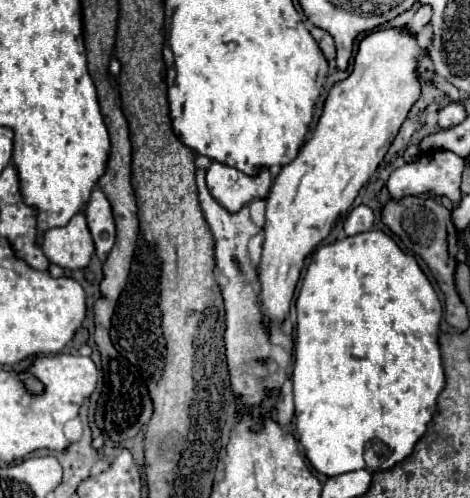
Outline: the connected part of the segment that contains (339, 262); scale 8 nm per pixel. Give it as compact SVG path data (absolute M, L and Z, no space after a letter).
M368 230L356 236L348 236L344 240L336 240L332 244L324 244L310 258L310 264L308 264L308 270L306 270L306 276L302 280L302 288L296 300L296 310L298 310L298 324L295 329L296 362L294 362L294 374L292 374L294 404L296 404L296 430L298 430L298 440L302 442L305 450L304 454L312 467L326 476L338 476L338 474L360 470L360 468L368 472L388 470L394 464L402 462L412 452L418 438L426 432L426 426L432 420L434 410L436 410L436 398L445 386L442 356L440 356L440 346L438 346L438 326L442 318L442 304L430 280L420 270L416 258L404 254L398 248L398 244L382 230Z

